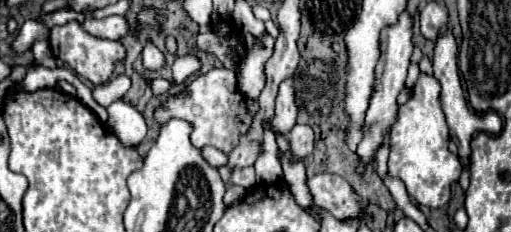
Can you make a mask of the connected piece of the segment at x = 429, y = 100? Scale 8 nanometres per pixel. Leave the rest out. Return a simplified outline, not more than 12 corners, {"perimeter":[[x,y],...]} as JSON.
{"perimeter":[[420,72],[390,130],[388,174],[418,204],[450,200],[442,86]]}

